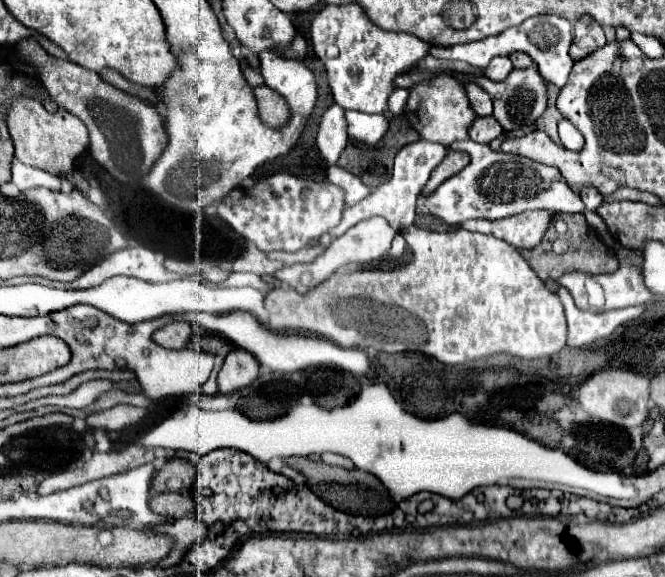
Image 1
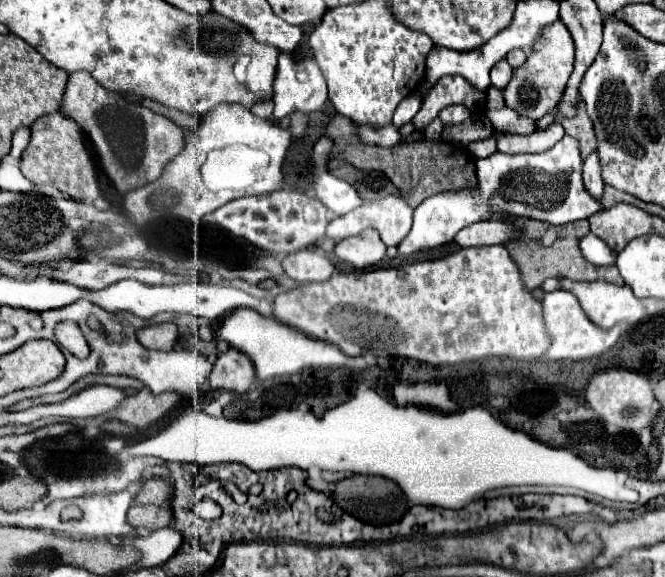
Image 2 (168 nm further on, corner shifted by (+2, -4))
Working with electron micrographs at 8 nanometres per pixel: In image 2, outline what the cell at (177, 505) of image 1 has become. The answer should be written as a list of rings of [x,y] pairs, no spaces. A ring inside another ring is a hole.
[[[133,504],[127,512],[127,522],[133,528],[145,528],[145,530],[159,530],[169,526],[173,520],[173,514],[169,508],[161,508],[161,506],[141,506],[141,504]]]

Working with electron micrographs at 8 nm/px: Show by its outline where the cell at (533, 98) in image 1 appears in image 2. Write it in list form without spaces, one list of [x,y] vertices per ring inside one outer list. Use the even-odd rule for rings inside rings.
[[[557,18],[555,22],[551,22],[543,28],[543,32],[535,40],[525,64],[513,70],[513,78],[507,84],[507,88],[503,90],[505,104],[509,108],[517,110],[521,116],[529,116],[533,120],[539,120],[547,112],[553,112],[553,108],[559,104],[565,84],[573,72],[573,60],[575,60],[573,36],[569,34],[563,20]]]

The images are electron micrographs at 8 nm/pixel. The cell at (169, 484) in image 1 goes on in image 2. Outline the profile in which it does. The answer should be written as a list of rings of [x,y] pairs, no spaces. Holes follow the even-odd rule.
[[[151,478],[151,480],[145,480],[141,484],[141,488],[137,490],[135,502],[137,504],[161,506],[169,498],[171,498],[171,484],[167,480],[163,480],[163,478]]]

